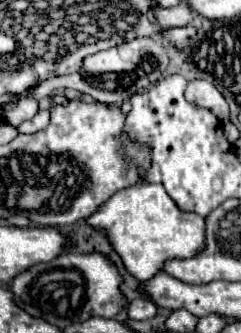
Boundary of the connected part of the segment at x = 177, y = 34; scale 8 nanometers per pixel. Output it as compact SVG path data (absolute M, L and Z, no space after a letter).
M172 27L172 29L168 29L168 33L164 33L164 35L182 49L182 47L186 45L188 37L192 37L194 33L196 33L194 27Z

